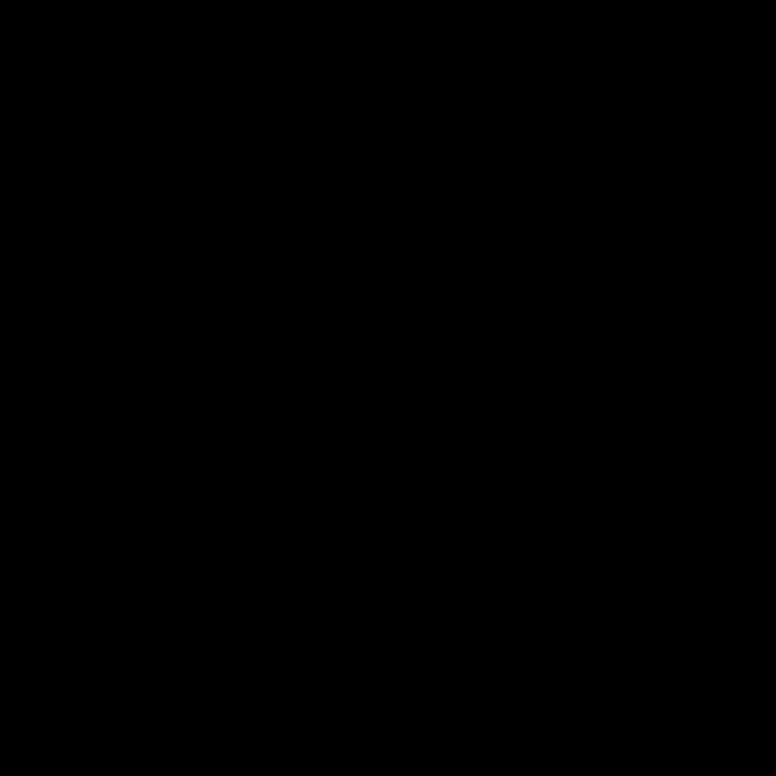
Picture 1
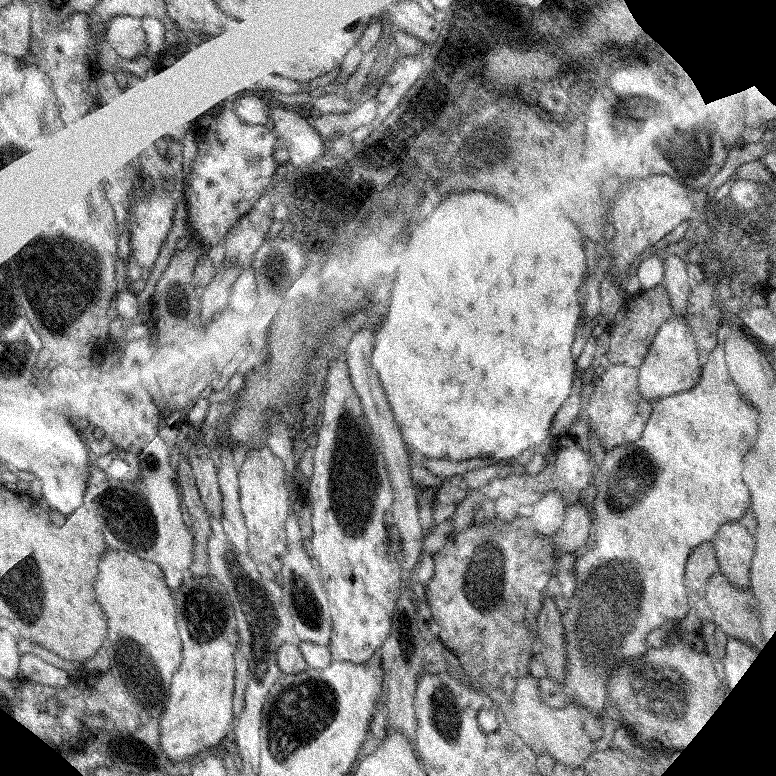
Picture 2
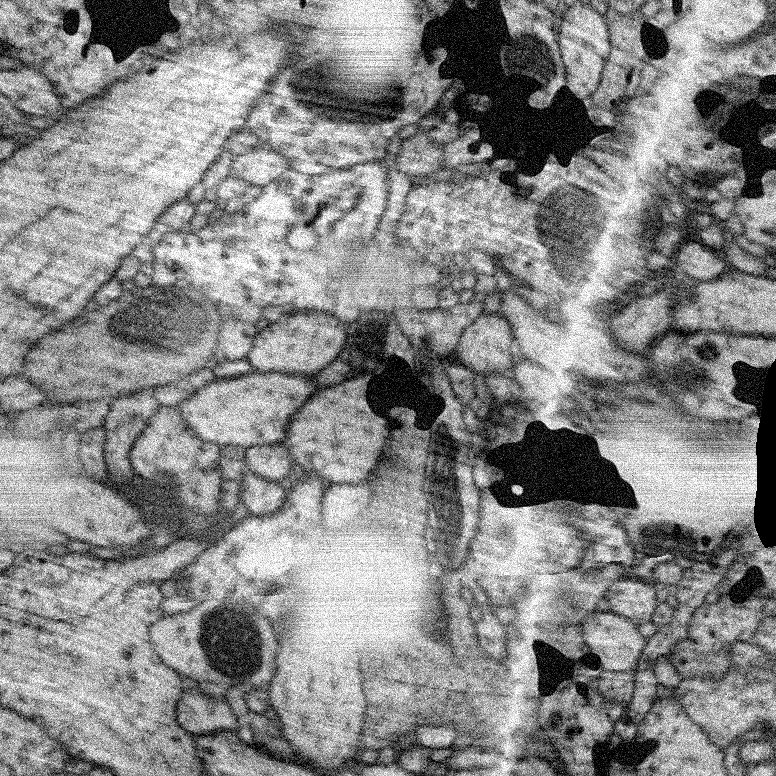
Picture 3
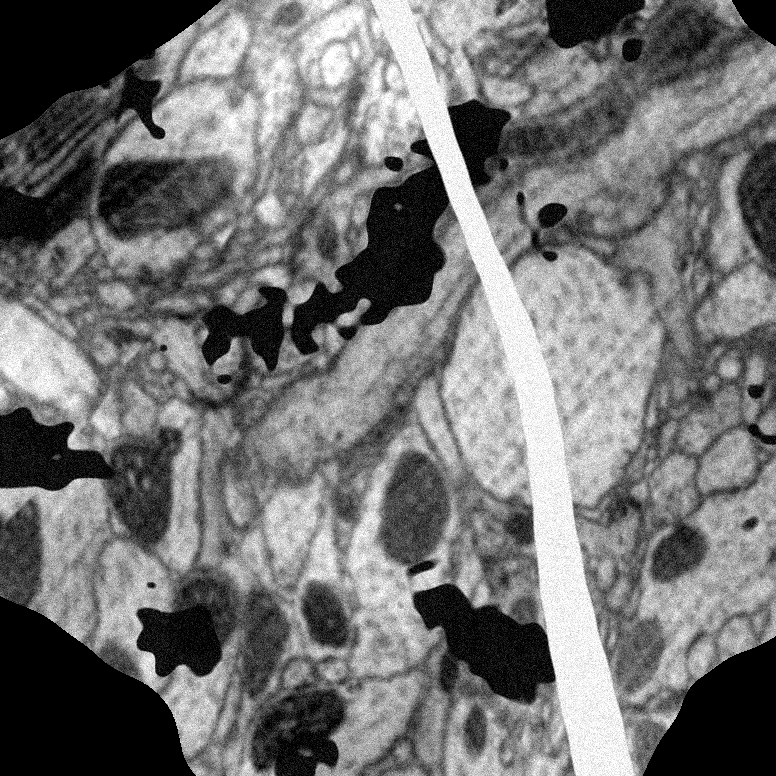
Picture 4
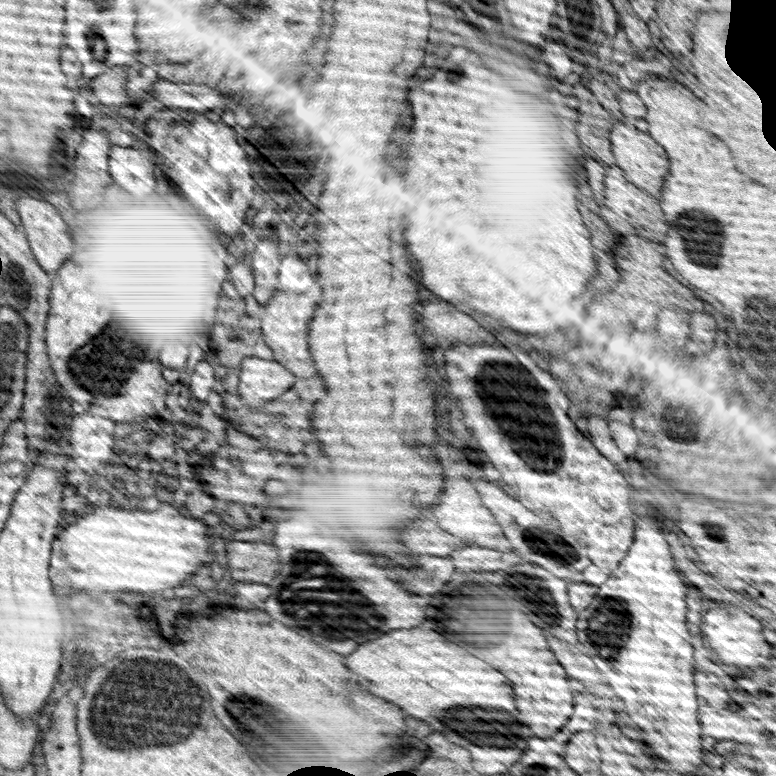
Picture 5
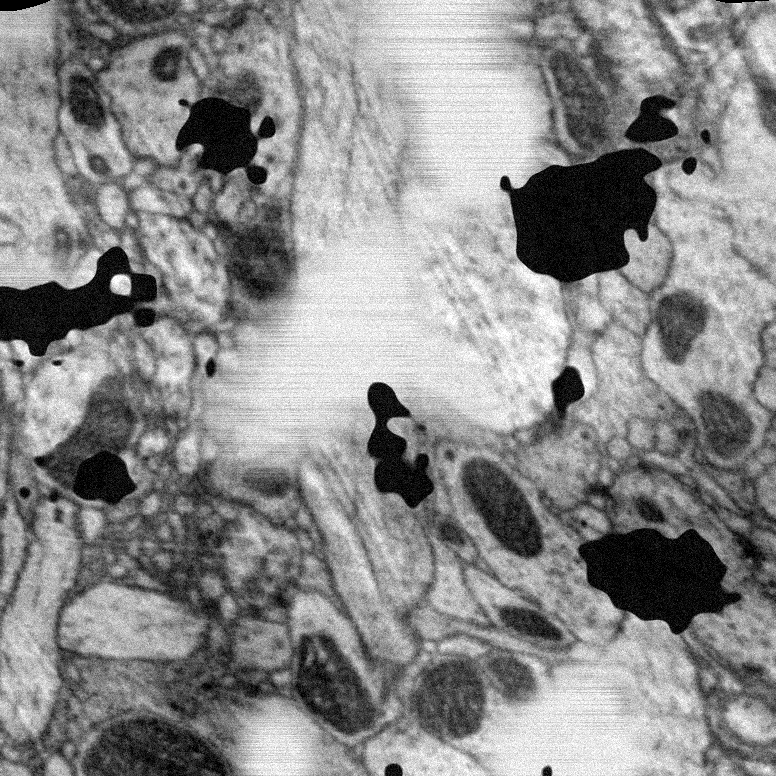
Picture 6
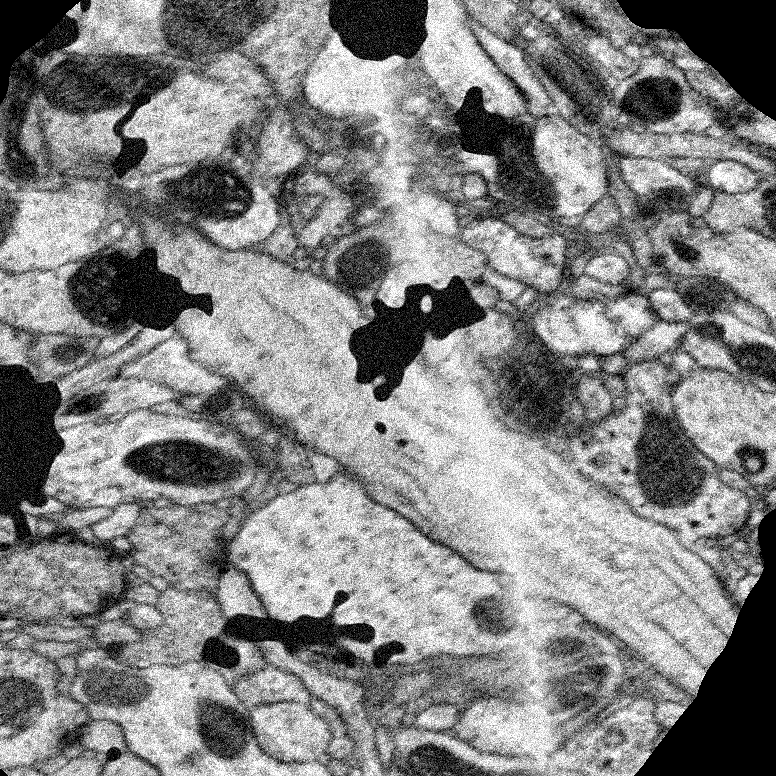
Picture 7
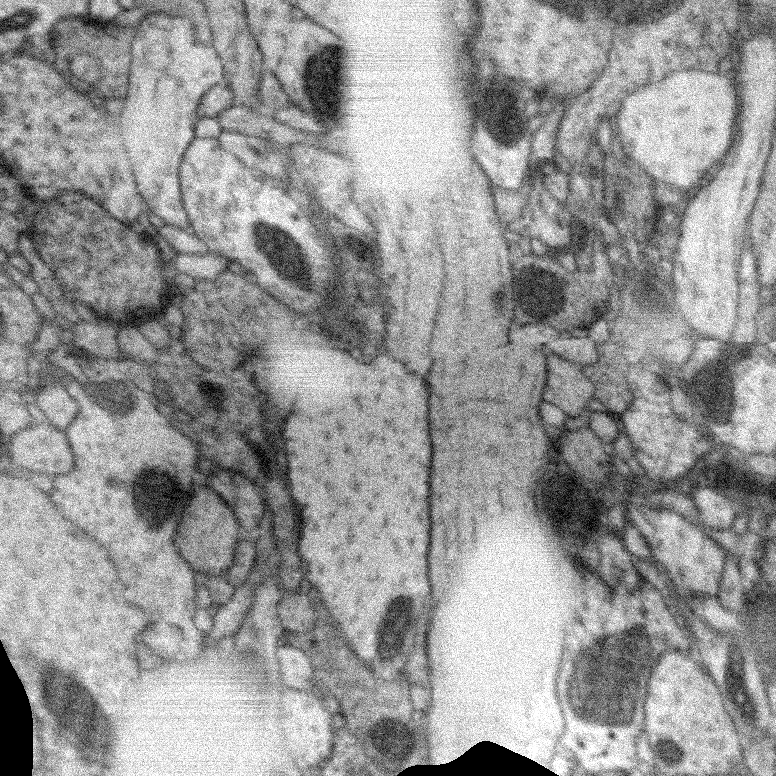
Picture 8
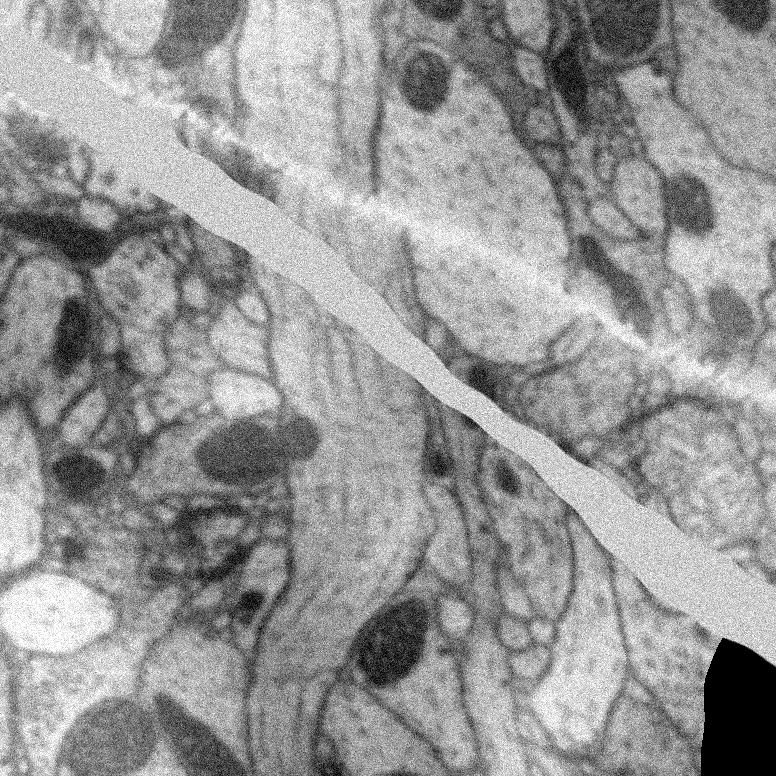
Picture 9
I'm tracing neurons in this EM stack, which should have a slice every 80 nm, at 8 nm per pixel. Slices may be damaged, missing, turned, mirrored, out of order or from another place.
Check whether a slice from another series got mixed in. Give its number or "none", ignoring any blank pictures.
3

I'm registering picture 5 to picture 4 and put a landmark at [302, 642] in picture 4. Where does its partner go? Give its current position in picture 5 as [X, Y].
[556, 573]

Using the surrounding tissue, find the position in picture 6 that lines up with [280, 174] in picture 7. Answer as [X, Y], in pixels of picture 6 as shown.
[265, 628]

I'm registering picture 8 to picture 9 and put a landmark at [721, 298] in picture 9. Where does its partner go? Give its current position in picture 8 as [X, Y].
[121, 408]

